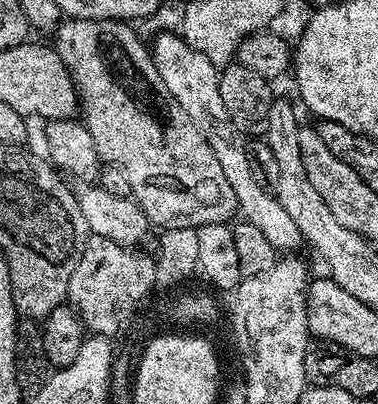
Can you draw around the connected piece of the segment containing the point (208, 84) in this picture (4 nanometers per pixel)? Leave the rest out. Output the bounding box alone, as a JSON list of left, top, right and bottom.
[149,32,304,251]

